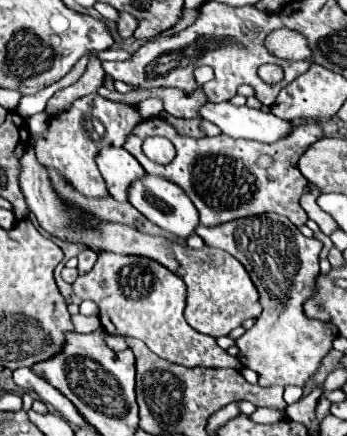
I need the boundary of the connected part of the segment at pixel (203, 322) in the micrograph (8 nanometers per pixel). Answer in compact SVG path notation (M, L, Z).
M26 148L22 160L22 174L20 174L20 188L26 198L28 208L38 218L38 224L64 240L70 242L82 242L84 246L92 248L94 252L100 250L112 250L118 254L138 254L148 256L152 260L158 260L162 266L166 266L170 272L180 276L188 286L188 302L186 302L186 320L188 324L210 336L228 336L234 328L242 325L248 318L258 318L262 308L258 302L258 292L244 270L244 266L230 256L224 250L216 250L210 246L204 246L202 250L190 250L188 246L174 244L162 236L148 236L142 234L130 226L124 224L102 224L94 218L84 218L80 212L70 210L66 204L62 204L56 196L56 192L50 186L46 168L38 164L34 156L34 148Z

